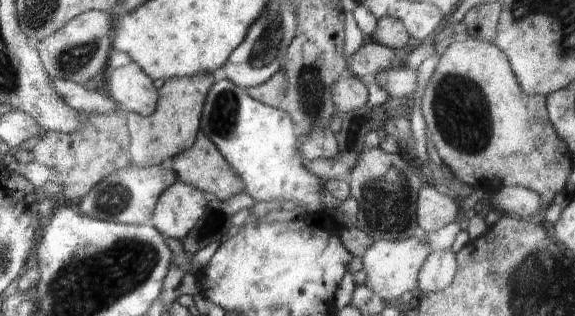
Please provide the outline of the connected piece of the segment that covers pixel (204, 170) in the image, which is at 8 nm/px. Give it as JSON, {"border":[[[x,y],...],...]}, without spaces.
{"border":[[[201,130],[197,132],[193,146],[173,159],[173,171],[182,182],[189,182],[194,188],[202,192],[211,192],[221,201],[227,201],[244,191],[241,178],[237,175],[233,166],[225,160]]]}

